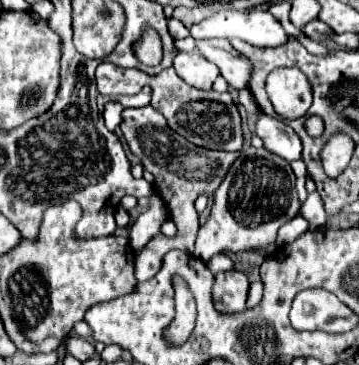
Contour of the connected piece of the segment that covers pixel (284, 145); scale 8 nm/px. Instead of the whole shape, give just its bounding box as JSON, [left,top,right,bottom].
[255,113,301,161]

